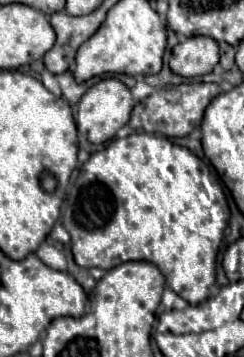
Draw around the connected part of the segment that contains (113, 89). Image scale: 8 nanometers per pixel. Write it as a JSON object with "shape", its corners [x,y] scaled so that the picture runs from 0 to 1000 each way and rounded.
{"shape":[[[480,218],[406,224],[324,280],[316,359],[324,359],[332,375],[357,381],[365,398],[422,403],[422,398],[455,392],[480,375],[480,364],[529,342],[529,325],[537,325],[545,297],[553,297],[553,280],[545,280],[529,246],[496,224],[480,224]]]}

